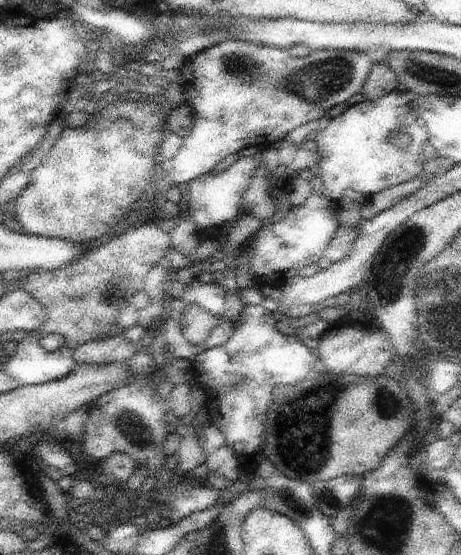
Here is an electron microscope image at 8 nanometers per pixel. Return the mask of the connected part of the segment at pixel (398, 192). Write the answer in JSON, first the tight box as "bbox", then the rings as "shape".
{"bbox":[361,166,445,221],"shape":[[[441,166],[435,173],[429,173],[424,176],[417,176],[413,180],[406,183],[391,187],[390,189],[382,190],[376,195],[368,198],[361,205],[361,214],[365,221],[371,220],[383,211],[393,208],[398,202],[401,202],[405,197],[415,194],[420,188],[423,188],[430,180],[433,180],[435,175],[441,175],[445,172]]]}

